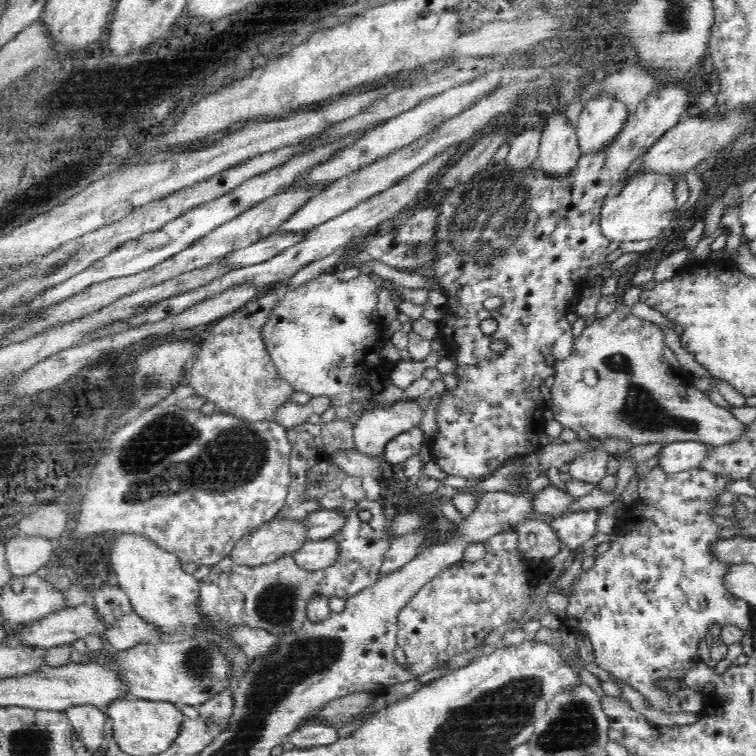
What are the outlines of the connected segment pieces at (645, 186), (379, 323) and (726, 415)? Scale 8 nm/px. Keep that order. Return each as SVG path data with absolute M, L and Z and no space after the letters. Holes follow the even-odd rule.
M660 173L634 175L618 195L605 198L600 211L601 233L615 244L656 238L675 218L674 189L672 175Z
M366 270L361 271L358 277L350 280L338 280L332 273L320 273L320 276L308 282L308 284L302 286L302 288L298 288L298 290L288 290L288 292L283 293L283 297L280 297L280 302L278 302L278 308L276 308L276 311L268 318L268 322L266 326L264 326L264 330L262 330L264 341L266 341L266 348L280 376L284 377L284 379L288 381L288 384L292 385L298 392L306 392L306 394L312 395L314 398L324 398L328 402L327 407L334 412L338 410L338 408L342 408L342 406L350 406L351 402L370 402L376 394L380 394L384 392L386 388L390 388L390 386L392 386L392 377L390 374L392 374L392 369L395 364L385 361L382 358L382 350L384 350L385 345L384 340L386 339L384 335L386 332L386 323L384 319L382 319L382 316L378 315L378 308L376 307L378 304L380 285L381 281L374 278Z
M620 304L612 314L602 320L591 320L573 342L573 352L555 365L554 384L551 387L552 406L556 421L577 433L580 440L588 438L626 438L633 444L650 442L688 442L700 440L714 447L738 443L746 434L747 426L737 420L729 408L712 402L708 395L694 387L694 377L682 369L676 354L664 342L659 325L642 320L628 306ZM593 368L597 372L596 386L584 383L584 372Z

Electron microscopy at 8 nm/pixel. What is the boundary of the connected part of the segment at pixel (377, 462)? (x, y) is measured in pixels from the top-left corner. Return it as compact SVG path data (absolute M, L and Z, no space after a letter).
M343 451L328 460L338 463L347 475L371 476L377 479L382 474L382 464L385 458L382 455L367 456L356 451Z

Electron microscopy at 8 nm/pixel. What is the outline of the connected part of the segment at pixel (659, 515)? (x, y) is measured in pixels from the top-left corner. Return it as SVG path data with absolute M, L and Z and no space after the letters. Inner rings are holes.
M658 464L654 468L650 468L638 484L638 500L634 502L634 506L630 508L632 512L640 512L640 514L628 514L626 516L626 530L632 528L638 532L638 534L616 534L618 538L612 543L611 549L607 553L602 553L596 556L594 566L588 570L580 569L578 580L574 581L570 590L562 591L568 597L568 606L565 610L566 621L571 623L572 628L580 634L587 636L593 646L593 652L595 654L595 662L598 666L604 668L610 672L612 676L616 676L619 680L629 684L644 696L646 704L650 710L656 710L656 712L666 712L666 714L676 714L676 712L696 712L700 713L704 710L704 704L708 696L704 693L696 693L684 682L685 674L695 667L695 664L700 661L698 656L698 646L700 646L700 640L704 640L704 636L708 634L710 626L723 627L726 625L736 625L742 627L744 630L748 630L751 624L751 609L749 604L742 598L736 597L732 591L728 591L726 587L726 574L730 570L730 566L734 564L721 562L721 559L715 554L715 545L723 540L724 536L720 534L724 526L716 524L714 518L718 516L716 514L716 506L718 506L718 498L725 492L728 492L730 484L733 480L729 476L724 474L717 474L717 472L711 472L704 468L694 468L686 470L685 472L665 472L664 468ZM675 679L677 682L677 689L670 691L666 689L666 680Z

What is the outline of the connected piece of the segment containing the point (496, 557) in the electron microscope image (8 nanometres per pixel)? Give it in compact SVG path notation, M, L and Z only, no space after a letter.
M515 527L508 529L506 532L491 536L487 541L484 541L483 543L485 544L487 549L487 556L482 561L470 563L468 561L462 560L457 564L450 566L448 569L442 570L442 572L440 572L438 576L435 576L430 580L430 582L428 582L428 584L422 586L422 588L420 588L420 590L416 592L411 600L407 602L406 606L404 606L402 610L400 610L400 614L397 618L397 644L402 648L404 654L406 655L406 669L408 669L408 671L410 671L414 676L422 676L422 674L426 674L426 672L431 671L432 669L438 669L440 668L440 666L444 666L444 664L449 662L457 654L469 652L474 648L478 648L478 646L483 648L483 650L487 650L486 645L484 644L486 636L488 636L488 634L490 634L490 632L492 632L495 628L498 628L505 623L514 621L522 617L526 610L528 610L530 604L533 603L532 595L530 594L531 586L526 578L526 573L524 573L521 556L519 555L517 550L518 531L516 531Z

